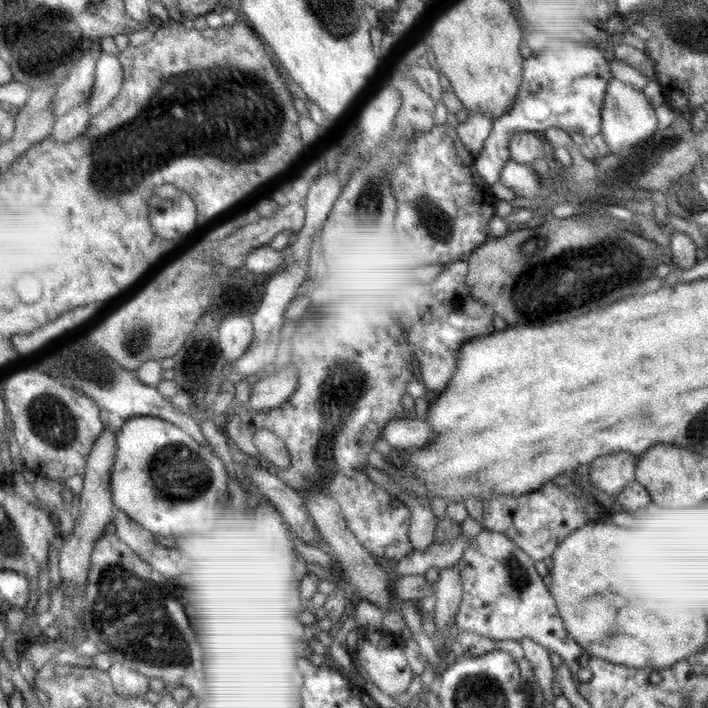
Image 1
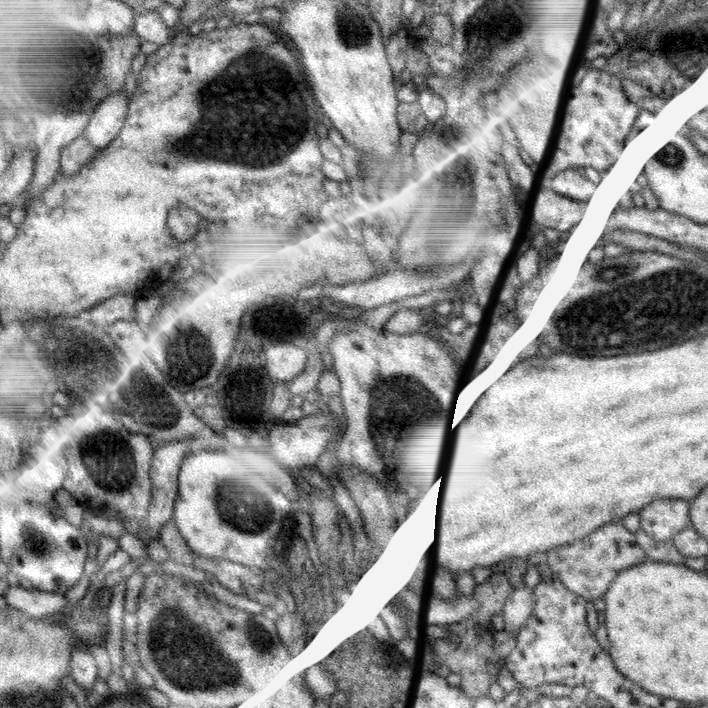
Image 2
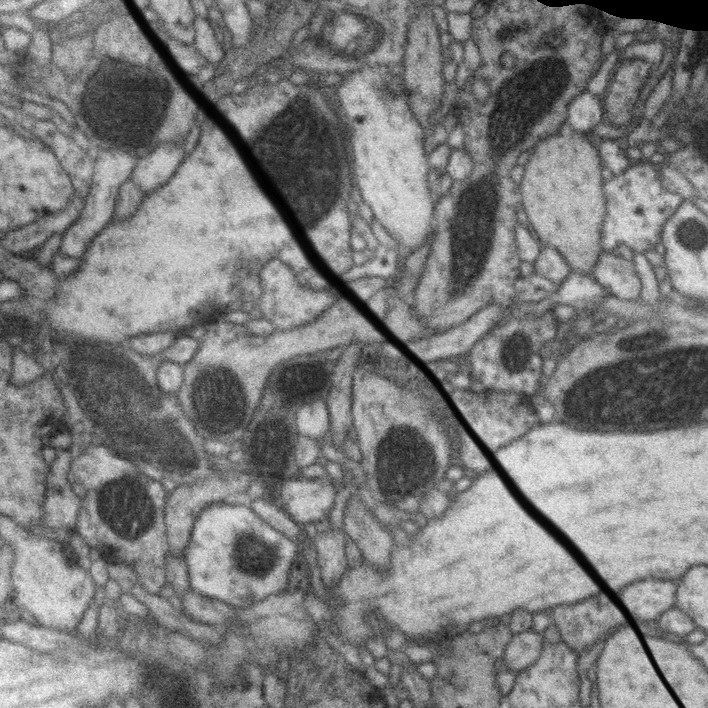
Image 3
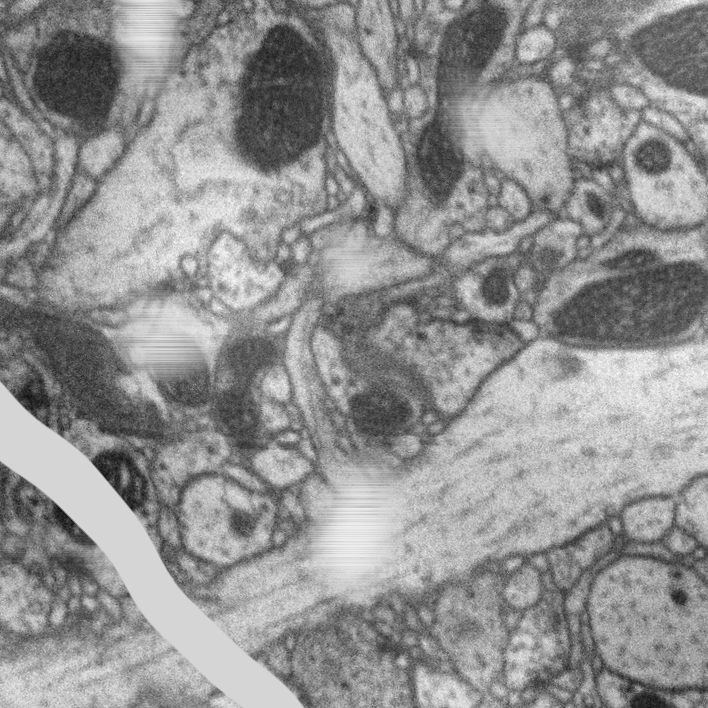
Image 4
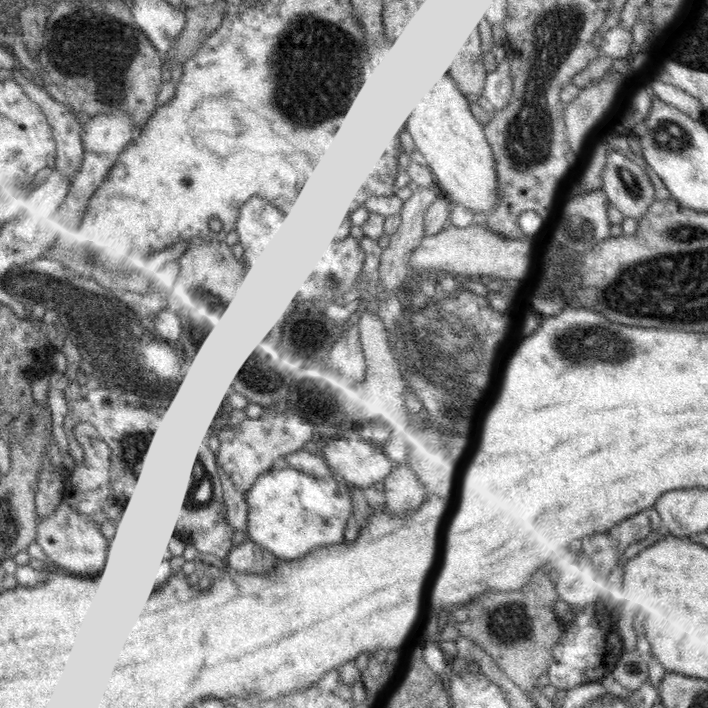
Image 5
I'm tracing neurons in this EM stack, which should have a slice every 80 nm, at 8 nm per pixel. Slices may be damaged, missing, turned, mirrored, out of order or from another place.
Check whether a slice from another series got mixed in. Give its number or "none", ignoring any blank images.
none

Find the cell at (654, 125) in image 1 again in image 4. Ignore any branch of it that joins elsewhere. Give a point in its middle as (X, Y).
(667, 189)

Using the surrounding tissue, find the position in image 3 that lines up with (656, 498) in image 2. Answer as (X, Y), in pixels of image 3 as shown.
(644, 574)

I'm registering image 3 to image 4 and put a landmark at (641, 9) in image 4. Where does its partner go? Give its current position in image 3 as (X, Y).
(684, 97)

